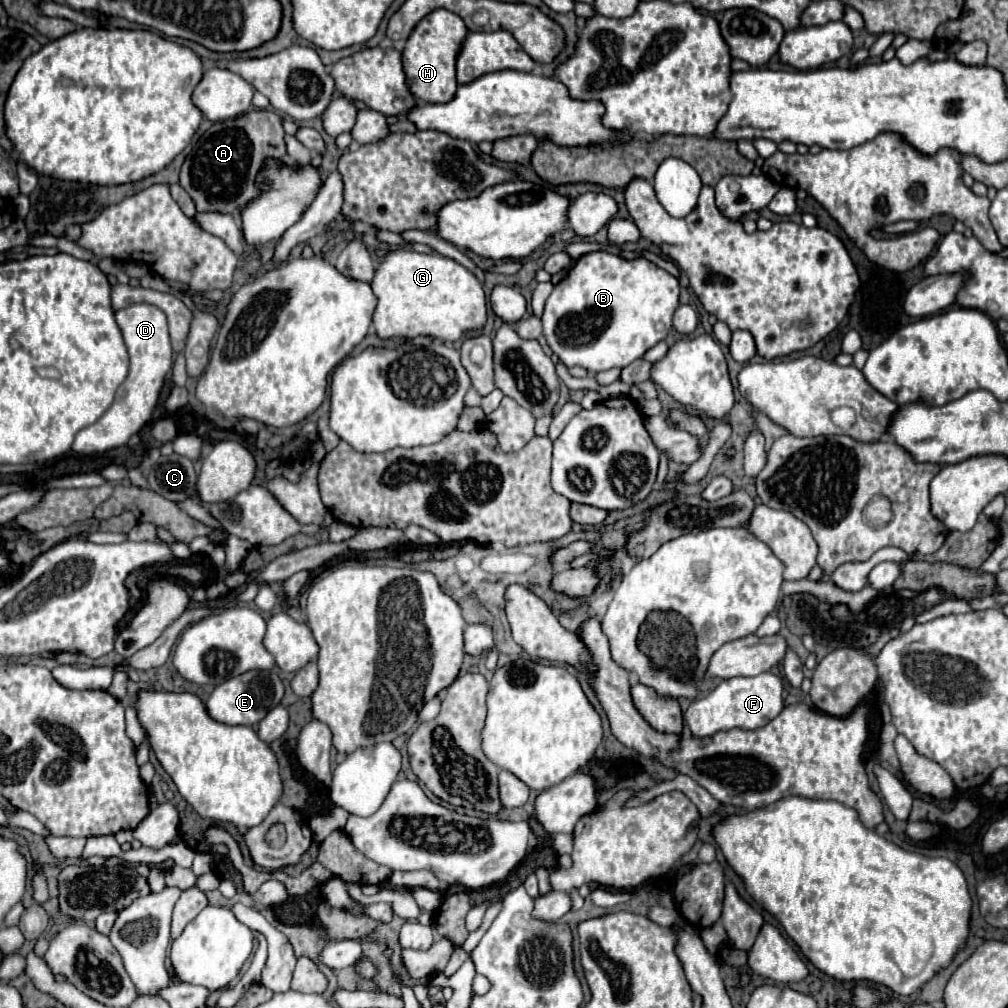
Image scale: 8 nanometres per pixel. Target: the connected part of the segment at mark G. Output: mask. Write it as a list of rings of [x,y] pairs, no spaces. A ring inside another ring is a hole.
[[[405,248],[389,250],[371,280],[377,296],[373,324],[379,338],[435,336],[455,342],[467,330],[485,326],[485,292],[481,282],[459,262],[441,254],[419,254]]]

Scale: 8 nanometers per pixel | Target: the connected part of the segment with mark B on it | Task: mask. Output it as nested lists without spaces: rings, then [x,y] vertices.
[[[589,252],[575,262],[567,276],[549,294],[541,316],[543,336],[549,348],[567,368],[581,366],[589,374],[597,374],[611,368],[625,368],[633,360],[641,358],[659,340],[667,338],[667,334],[671,332],[671,318],[677,306],[679,282],[667,270],[645,258],[625,260],[609,252]]]

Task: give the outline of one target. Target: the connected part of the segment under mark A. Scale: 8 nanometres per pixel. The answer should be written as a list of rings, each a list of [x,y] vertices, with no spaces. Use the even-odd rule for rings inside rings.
[[[253,108],[251,112],[233,120],[215,122],[185,158],[179,172],[179,184],[195,202],[197,212],[239,214],[261,194],[255,178],[267,160],[279,160],[281,164],[293,168],[295,162],[287,154],[283,138],[283,116],[271,110]]]

